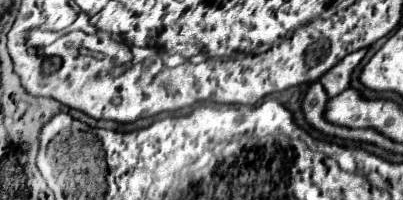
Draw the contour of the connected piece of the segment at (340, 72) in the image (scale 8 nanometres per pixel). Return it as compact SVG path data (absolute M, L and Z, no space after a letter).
M360 49L356 53L350 53L346 55L336 67L332 67L326 75L322 75L322 85L324 89L328 91L328 97L336 97L340 95L342 91L346 91L350 87L350 81L352 81L352 73L354 69L360 65L360 61L364 59L368 49Z

